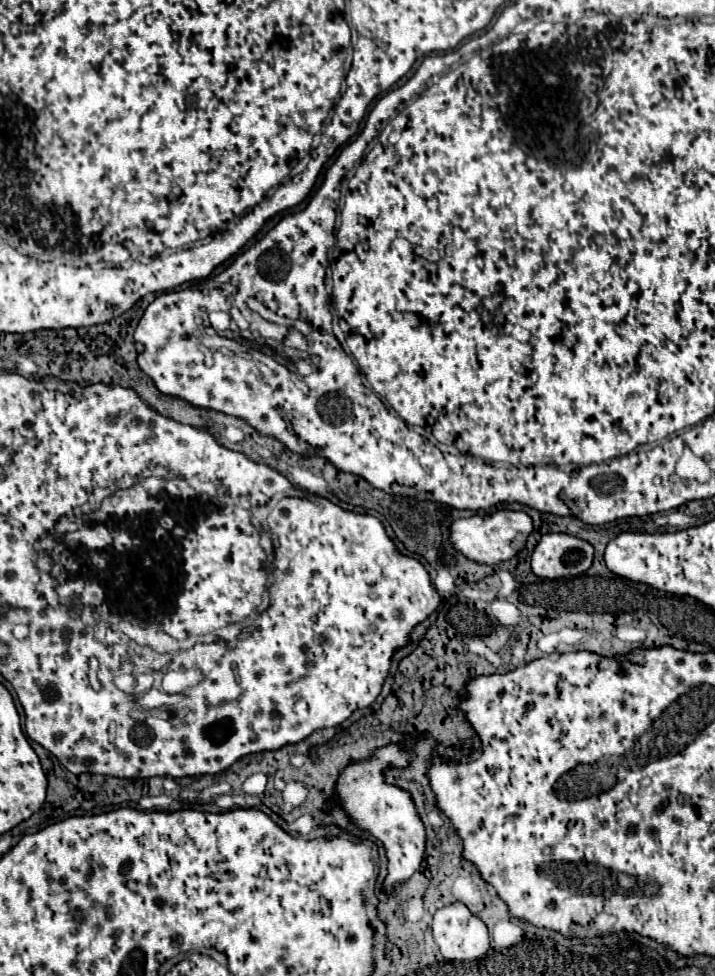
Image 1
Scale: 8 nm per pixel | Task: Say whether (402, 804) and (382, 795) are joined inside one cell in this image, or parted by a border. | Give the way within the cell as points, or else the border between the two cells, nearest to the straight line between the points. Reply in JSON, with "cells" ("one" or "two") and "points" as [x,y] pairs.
{"cells":"one","points":[[392,799]]}

